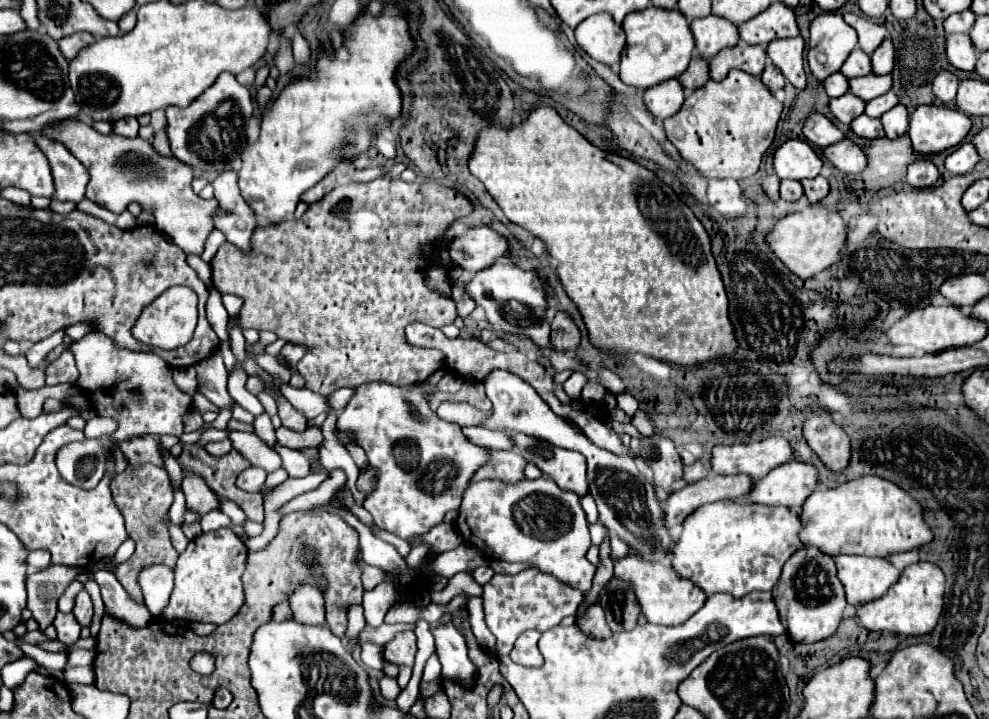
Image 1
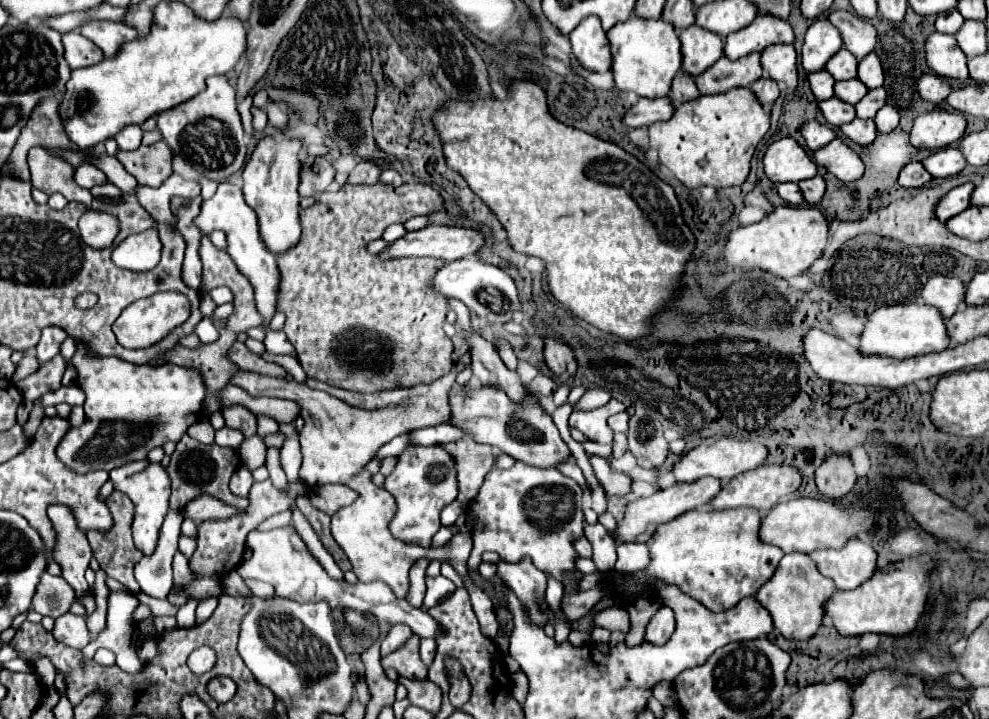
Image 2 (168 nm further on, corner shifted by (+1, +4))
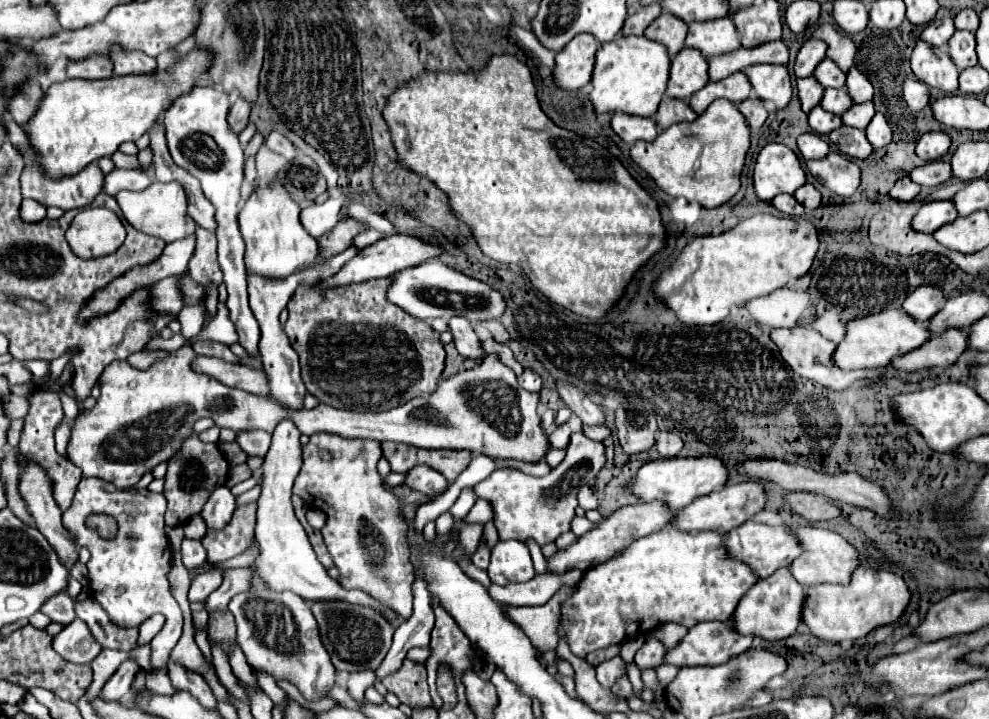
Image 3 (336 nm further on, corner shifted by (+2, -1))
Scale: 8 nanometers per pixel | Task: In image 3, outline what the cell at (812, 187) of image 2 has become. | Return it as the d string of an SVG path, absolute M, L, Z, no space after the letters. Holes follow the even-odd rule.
M812 183L802 185L802 187L794 193L794 197L796 197L796 201L800 201L800 203L806 207L808 213L814 211L814 209L820 205L820 191L818 191Z

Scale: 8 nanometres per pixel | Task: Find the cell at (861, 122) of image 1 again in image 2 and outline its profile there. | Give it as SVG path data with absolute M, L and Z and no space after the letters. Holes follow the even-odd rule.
M855 118L853 122L849 124L843 124L839 128L849 140L853 140L855 144L861 144L861 146L867 146L875 140L877 136L877 128L875 128L875 122L873 120L861 120L861 118Z

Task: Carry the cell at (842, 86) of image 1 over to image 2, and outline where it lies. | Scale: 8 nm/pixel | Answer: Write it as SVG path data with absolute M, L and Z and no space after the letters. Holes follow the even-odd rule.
M827 70L807 74L807 80L809 80L809 86L811 86L811 92L813 92L815 100L829 100L833 96L835 80Z

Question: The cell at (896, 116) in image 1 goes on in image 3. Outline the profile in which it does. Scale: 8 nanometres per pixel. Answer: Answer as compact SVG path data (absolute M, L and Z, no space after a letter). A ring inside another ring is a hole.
M882 113L874 115L874 119L866 127L866 137L868 137L868 141L872 143L874 149L884 147L892 141L892 127L890 127L890 123L886 121L886 117Z

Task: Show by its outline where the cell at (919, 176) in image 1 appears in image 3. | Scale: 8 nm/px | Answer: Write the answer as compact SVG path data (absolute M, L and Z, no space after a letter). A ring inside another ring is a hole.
M908 175L906 177L902 177L902 179L898 179L896 181L896 185L892 187L892 191L890 191L890 197L894 197L894 199L898 199L898 201L912 201L918 193L920 193L920 185L918 183L914 183Z

